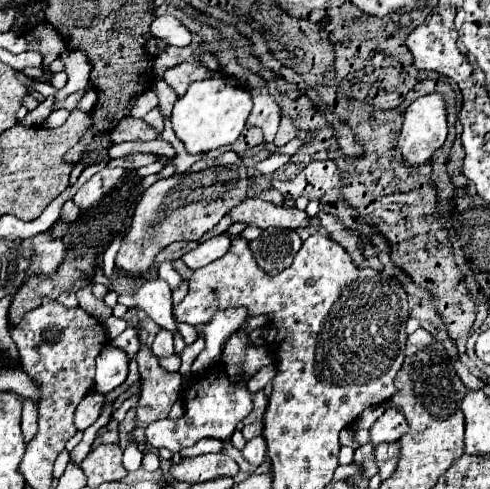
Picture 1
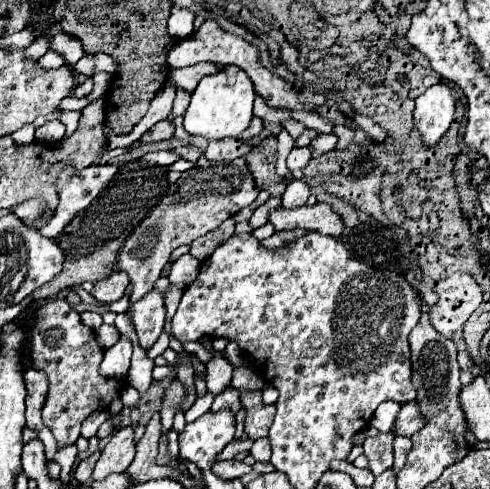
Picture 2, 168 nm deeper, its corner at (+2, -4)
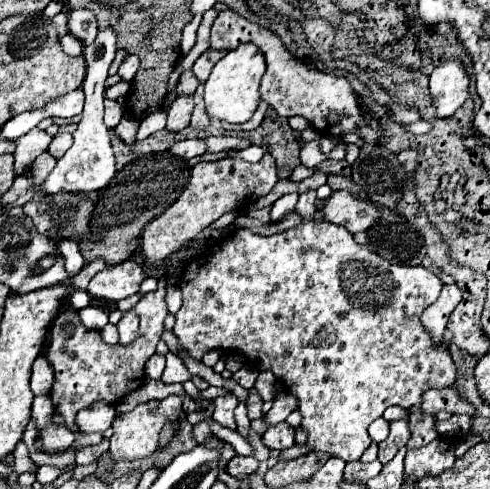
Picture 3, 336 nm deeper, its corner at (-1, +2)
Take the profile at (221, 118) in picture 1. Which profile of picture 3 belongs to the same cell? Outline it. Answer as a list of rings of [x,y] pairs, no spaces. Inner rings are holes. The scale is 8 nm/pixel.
[[[245,43],[229,51],[221,61],[217,61],[205,83],[203,99],[205,99],[207,115],[211,119],[219,119],[225,123],[249,121],[259,105],[259,81],[263,73],[265,73],[265,59],[253,43]]]

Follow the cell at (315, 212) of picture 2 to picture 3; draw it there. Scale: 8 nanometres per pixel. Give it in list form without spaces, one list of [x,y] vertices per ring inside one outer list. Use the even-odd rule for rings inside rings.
[[[333,191],[325,199],[321,213],[327,221],[343,225],[351,235],[369,229],[379,219],[379,211],[369,201],[361,201],[349,191]]]

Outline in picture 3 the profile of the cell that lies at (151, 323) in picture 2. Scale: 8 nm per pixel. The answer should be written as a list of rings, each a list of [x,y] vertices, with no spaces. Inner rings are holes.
[[[159,279],[157,289],[145,293],[139,299],[139,303],[132,308],[133,312],[139,315],[141,323],[139,323],[139,337],[129,347],[103,343],[99,331],[83,327],[79,313],[75,309],[65,309],[53,319],[49,329],[49,347],[45,353],[49,363],[55,367],[55,383],[49,397],[53,403],[53,413],[63,417],[63,423],[69,431],[73,433],[79,431],[75,425],[75,417],[83,407],[89,407],[95,401],[117,403],[127,393],[143,385],[145,361],[155,353],[155,347],[163,335],[163,319],[169,313],[165,295],[167,295],[167,279]]]

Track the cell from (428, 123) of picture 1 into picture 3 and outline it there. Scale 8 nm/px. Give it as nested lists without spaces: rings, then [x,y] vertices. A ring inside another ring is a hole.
[[[447,61],[429,75],[429,91],[437,119],[451,117],[469,97],[469,77],[459,61]]]

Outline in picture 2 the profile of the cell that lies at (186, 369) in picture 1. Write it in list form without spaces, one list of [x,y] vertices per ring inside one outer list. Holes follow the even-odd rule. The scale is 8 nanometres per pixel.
[[[216,355],[216,357],[208,363],[206,385],[208,385],[208,391],[210,391],[214,397],[220,395],[220,393],[230,385],[232,369],[234,369],[234,367],[232,367],[222,355]]]

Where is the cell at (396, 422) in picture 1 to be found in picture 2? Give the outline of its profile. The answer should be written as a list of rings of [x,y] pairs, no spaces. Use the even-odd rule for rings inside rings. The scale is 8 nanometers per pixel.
[[[410,401],[406,405],[402,405],[402,411],[398,415],[398,421],[396,421],[396,427],[394,427],[394,435],[414,435],[416,431],[420,431],[424,427],[424,417],[418,409],[418,403]]]

